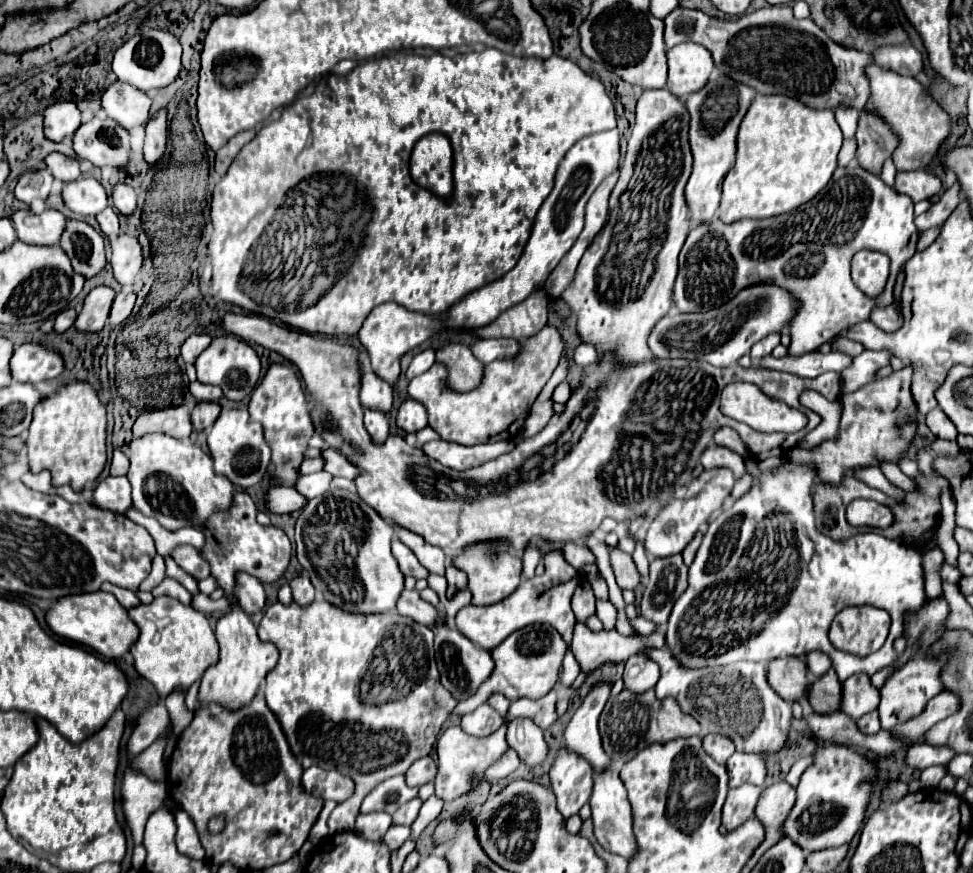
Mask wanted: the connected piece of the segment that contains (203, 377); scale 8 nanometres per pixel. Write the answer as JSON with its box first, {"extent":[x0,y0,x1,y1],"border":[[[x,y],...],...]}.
{"extent":[195,336,261,402],"border":[[[217,336],[199,354],[199,358],[195,360],[195,368],[197,368],[197,380],[199,382],[219,386],[229,400],[241,402],[245,396],[251,394],[253,386],[257,386],[261,362],[259,362],[257,352],[245,340],[241,340],[237,336]]]}

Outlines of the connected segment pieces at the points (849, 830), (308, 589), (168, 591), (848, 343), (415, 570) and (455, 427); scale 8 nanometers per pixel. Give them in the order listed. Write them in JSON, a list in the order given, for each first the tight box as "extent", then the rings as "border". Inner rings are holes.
[{"extent":[785,744,879,852],"border":[[[841,744],[817,746],[817,750],[813,754],[813,764],[803,772],[803,776],[799,780],[797,804],[793,808],[793,814],[789,814],[785,821],[785,836],[791,840],[799,840],[799,846],[807,852],[849,844],[865,820],[865,810],[869,806],[869,800],[875,792],[877,782],[879,782],[879,768],[867,756],[855,752],[847,746],[841,746]]]},{"extent":[291,574,315,604],"border":[[[301,574],[301,576],[293,578],[291,580],[291,588],[293,588],[293,600],[297,604],[309,604],[309,602],[313,602],[315,588],[313,588],[313,584],[311,584],[311,580],[309,580],[307,574]]]},{"extent":[151,578,191,604],"border":[[[165,578],[165,582],[157,584],[151,594],[153,594],[153,596],[173,596],[173,598],[177,598],[179,602],[191,604],[191,594],[189,594],[179,582],[175,582],[175,580],[171,580],[171,578]]]},{"extent":[831,338,863,358],"border":[[[835,338],[835,342],[831,344],[831,348],[833,348],[835,352],[843,352],[843,354],[847,354],[847,356],[851,356],[851,358],[855,358],[855,356],[863,350],[863,346],[861,346],[859,342],[853,342],[853,340],[849,340],[849,338]]]},{"extent":[391,538,429,578],"border":[[[393,538],[391,552],[397,558],[399,568],[401,568],[401,572],[405,576],[413,576],[413,578],[427,578],[429,576],[429,572],[421,566],[421,562],[417,560],[417,556],[399,538]]]},{"extent":[409,326,563,446],"border":[[[545,326],[537,336],[533,336],[533,338],[529,338],[525,342],[525,354],[521,354],[521,358],[515,358],[513,362],[491,362],[491,366],[485,368],[485,378],[483,378],[483,382],[481,382],[479,388],[475,388],[471,392],[465,392],[465,394],[449,390],[445,386],[447,370],[445,370],[443,364],[435,362],[423,376],[417,376],[417,378],[413,378],[409,382],[409,396],[413,400],[421,402],[427,408],[429,426],[433,430],[437,430],[443,440],[465,444],[465,446],[475,446],[475,444],[489,442],[493,436],[499,436],[503,440],[505,438],[515,438],[515,434],[519,434],[525,418],[529,416],[533,400],[539,396],[539,390],[543,390],[543,386],[551,378],[553,370],[557,368],[561,354],[563,354],[561,332],[555,326]]]}]

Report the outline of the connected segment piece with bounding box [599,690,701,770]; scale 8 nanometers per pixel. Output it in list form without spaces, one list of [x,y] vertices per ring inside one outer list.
[[[623,690],[619,696],[607,700],[599,718],[599,732],[603,740],[603,750],[613,760],[613,768],[619,770],[645,746],[651,746],[655,742],[665,744],[683,736],[699,736],[701,726],[689,714],[685,714],[677,706],[677,702],[673,702],[673,698],[657,700],[653,690],[647,690],[645,694],[633,694],[629,690]]]

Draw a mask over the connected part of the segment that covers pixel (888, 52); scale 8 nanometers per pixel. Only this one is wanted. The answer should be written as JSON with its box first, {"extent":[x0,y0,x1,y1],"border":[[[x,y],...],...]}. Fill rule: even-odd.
{"extent":[873,44,923,76],"border":[[[911,44],[905,46],[881,46],[873,52],[875,64],[887,66],[903,76],[917,76],[923,70],[923,56]]]}

